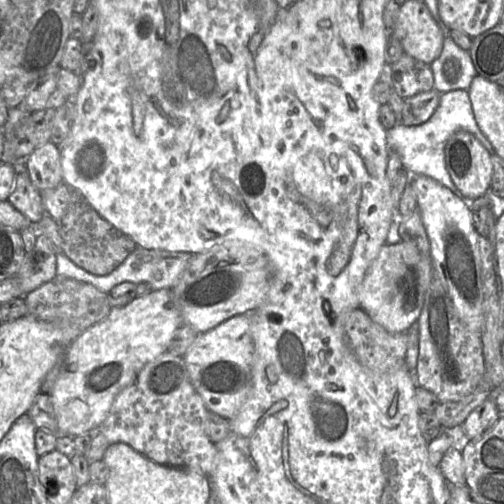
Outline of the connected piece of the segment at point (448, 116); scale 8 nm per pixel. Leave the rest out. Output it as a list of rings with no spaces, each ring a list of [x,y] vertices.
[[[464,89],[441,93],[437,109],[425,123],[415,126],[405,126],[397,123],[394,127],[388,129],[387,143],[389,153],[390,150],[395,151],[400,156],[404,168],[411,175],[429,177],[461,197],[461,193],[448,173],[445,159],[445,145],[450,136],[458,130],[466,130],[472,133],[490,153],[494,153],[491,142],[477,124],[469,92]]]

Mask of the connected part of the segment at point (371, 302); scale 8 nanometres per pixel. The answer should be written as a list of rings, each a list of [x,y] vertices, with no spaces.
[[[406,241],[386,243],[369,265],[360,284],[359,307],[387,331],[404,333],[418,320],[432,279],[430,256],[424,255],[415,245]]]

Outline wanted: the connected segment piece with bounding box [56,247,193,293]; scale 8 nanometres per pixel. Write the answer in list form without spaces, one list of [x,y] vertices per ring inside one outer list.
[[[137,247],[127,258],[112,272],[106,275],[94,275],[74,264],[64,253],[56,254],[56,277],[70,278],[90,284],[98,290],[109,293],[116,285],[123,282],[134,284],[148,283],[152,290],[163,288],[172,289],[180,280],[192,253],[173,252],[160,249],[146,249]]]

